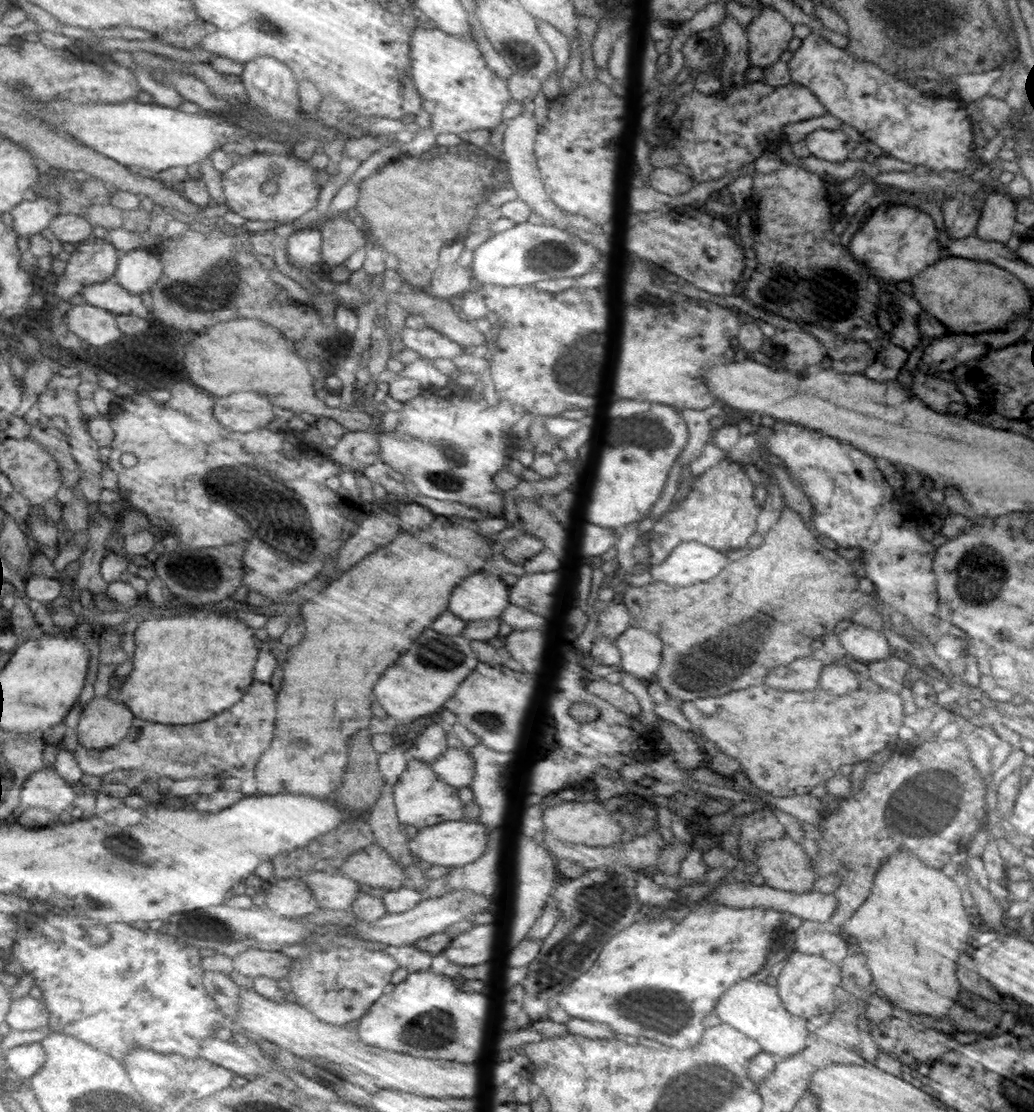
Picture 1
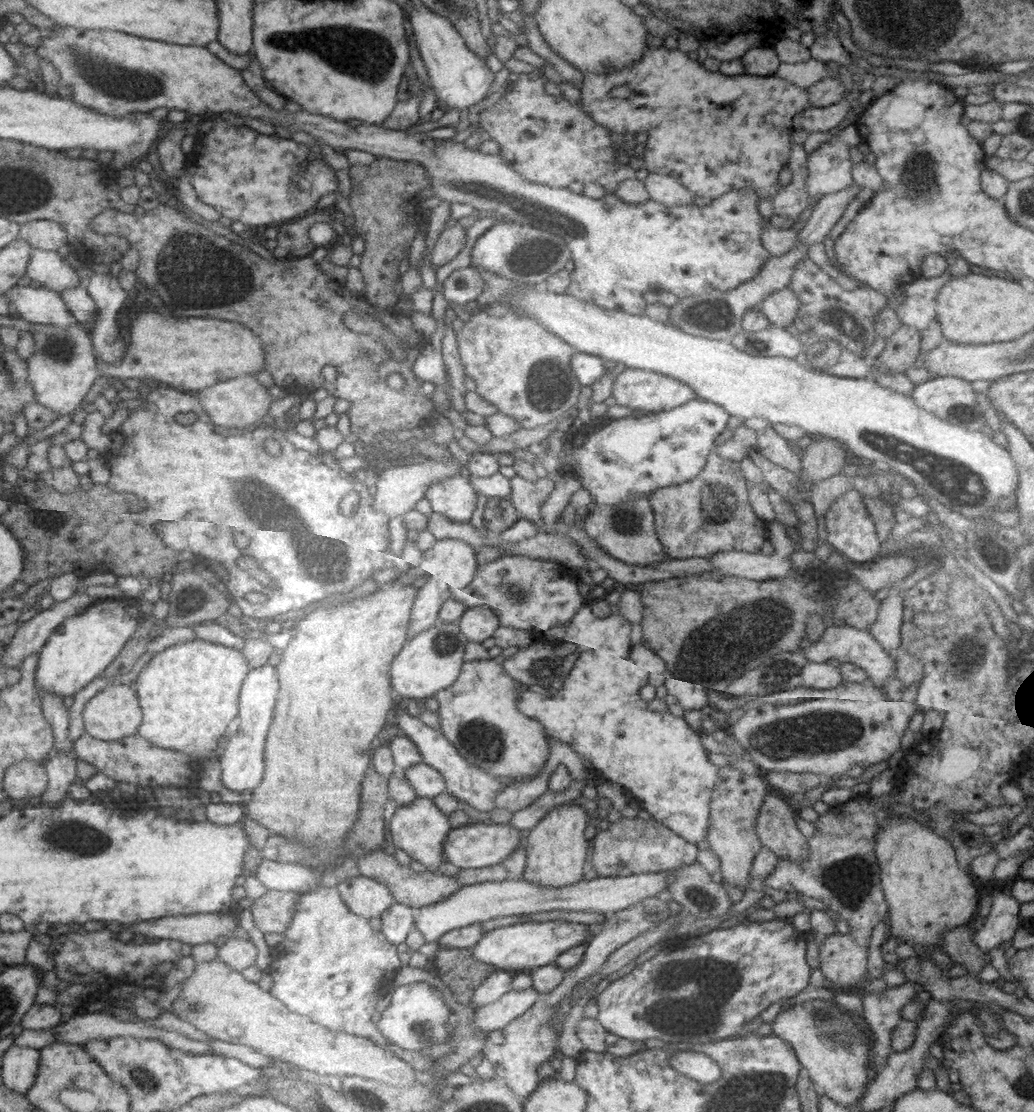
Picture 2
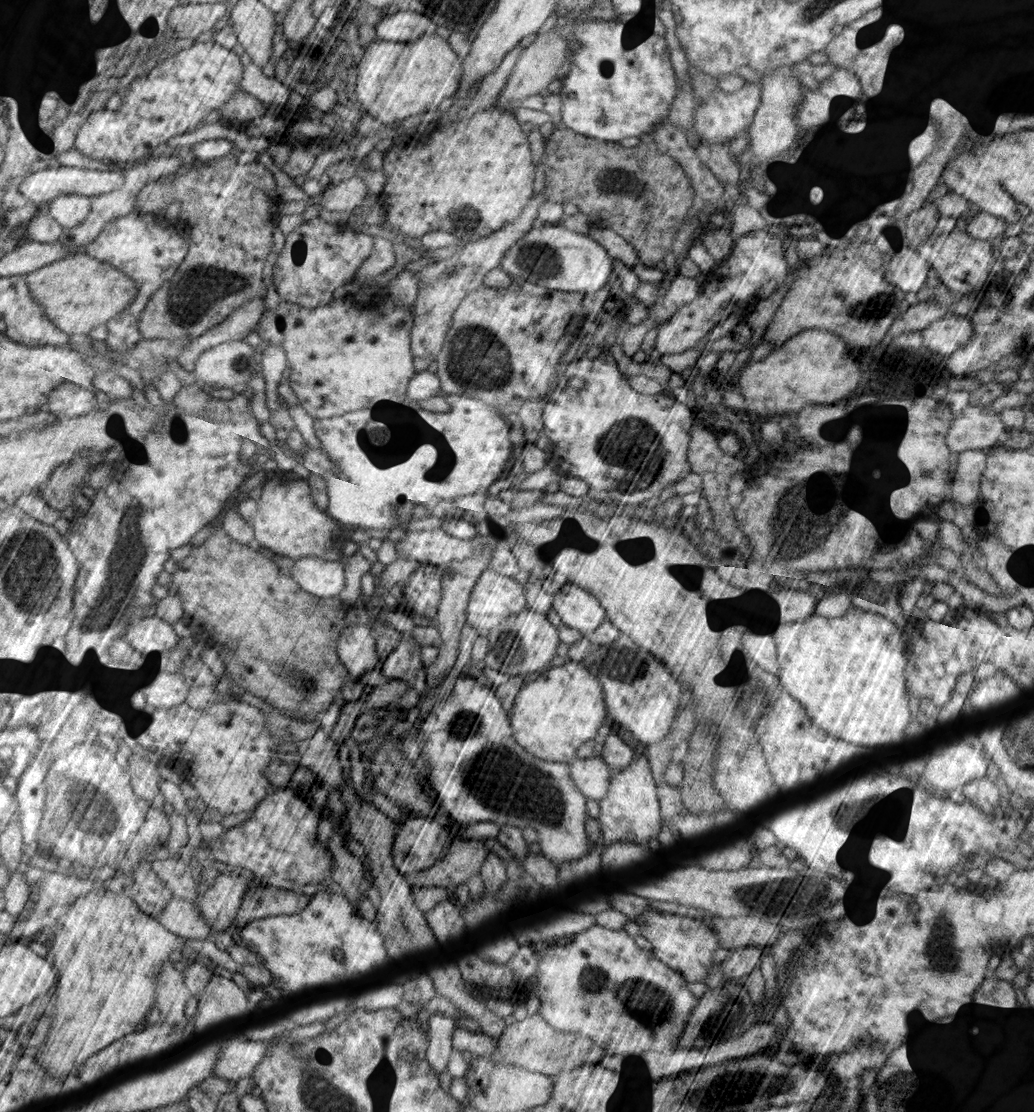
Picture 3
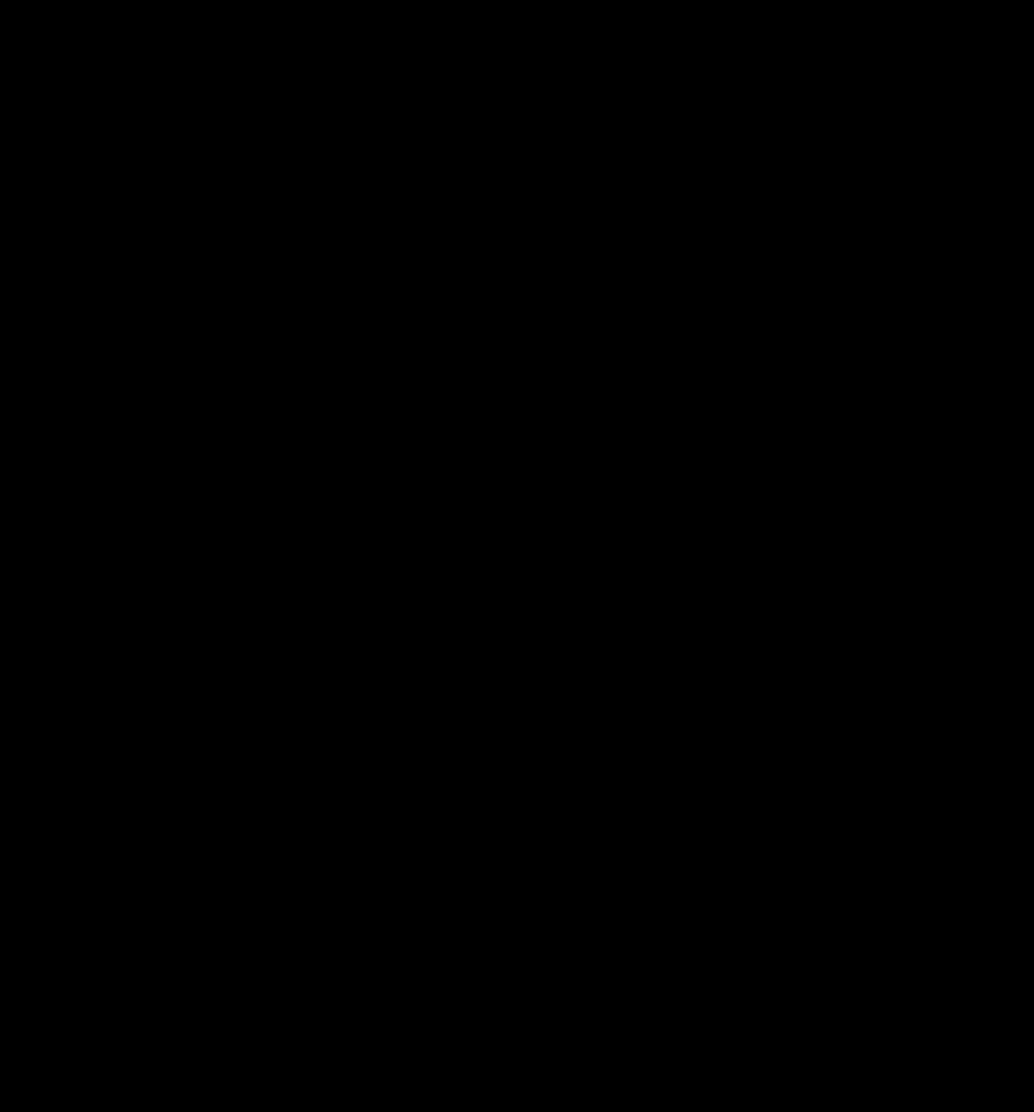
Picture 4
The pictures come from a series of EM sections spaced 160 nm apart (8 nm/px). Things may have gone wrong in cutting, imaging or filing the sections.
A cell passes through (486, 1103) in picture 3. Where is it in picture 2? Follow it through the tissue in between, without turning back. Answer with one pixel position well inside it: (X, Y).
(558, 1105)

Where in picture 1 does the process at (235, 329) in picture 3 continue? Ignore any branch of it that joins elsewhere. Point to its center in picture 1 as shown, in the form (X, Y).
(846, 356)

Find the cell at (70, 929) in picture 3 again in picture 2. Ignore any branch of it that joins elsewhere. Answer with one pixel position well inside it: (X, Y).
(927, 891)

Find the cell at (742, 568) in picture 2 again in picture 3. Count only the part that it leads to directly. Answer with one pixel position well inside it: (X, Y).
(324, 579)

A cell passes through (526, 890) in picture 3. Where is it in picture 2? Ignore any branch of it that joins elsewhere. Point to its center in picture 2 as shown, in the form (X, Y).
(557, 852)

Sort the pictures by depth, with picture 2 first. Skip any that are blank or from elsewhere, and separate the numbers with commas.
2, 1, 3

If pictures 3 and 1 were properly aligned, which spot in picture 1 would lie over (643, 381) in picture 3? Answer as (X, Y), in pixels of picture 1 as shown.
(420, 374)

